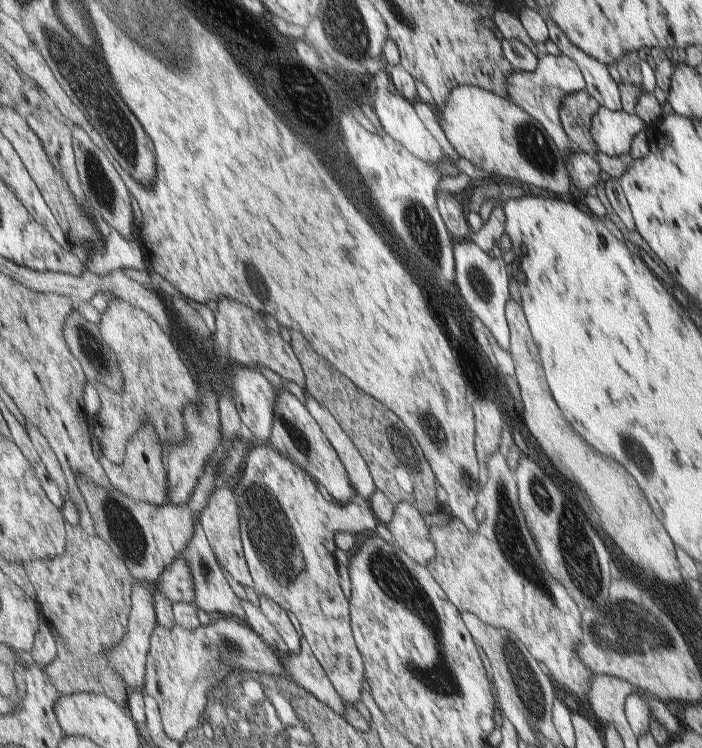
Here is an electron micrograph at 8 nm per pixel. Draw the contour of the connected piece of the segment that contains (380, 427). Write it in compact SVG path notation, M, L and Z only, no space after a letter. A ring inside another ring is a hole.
M290 330L290 334L291 347L305 374L305 392L332 413L334 420L340 424L346 436L358 448L360 456L362 458L364 456L364 461L368 466L368 471L370 471L370 432L386 432L394 422L398 422L398 418L392 414L392 410L388 410L384 404L380 404L374 397L361 391L348 377L338 372L328 360L320 358L318 353L310 348L306 338L300 332Z

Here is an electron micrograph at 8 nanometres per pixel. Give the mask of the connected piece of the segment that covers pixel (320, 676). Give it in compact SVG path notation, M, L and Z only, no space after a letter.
M300 638L300 652L298 654L279 654L280 664L284 672L290 674L290 680L310 692L312 696L324 702L338 714L344 714L344 702L340 693L334 688L326 671L319 660L314 656L307 640Z

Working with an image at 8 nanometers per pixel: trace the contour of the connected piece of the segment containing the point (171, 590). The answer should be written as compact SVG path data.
M179 556L162 574L155 588L160 590L168 600L186 602L194 605L194 580L184 556Z

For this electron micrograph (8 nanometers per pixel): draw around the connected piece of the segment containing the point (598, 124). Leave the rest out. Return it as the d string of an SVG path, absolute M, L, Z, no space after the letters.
M600 107L592 117L590 134L599 148L598 152L618 157L630 150L632 138L645 128L645 122L637 113L628 114L623 109L618 112Z

